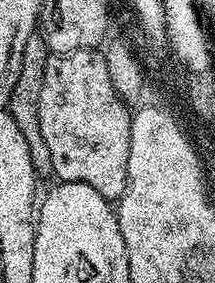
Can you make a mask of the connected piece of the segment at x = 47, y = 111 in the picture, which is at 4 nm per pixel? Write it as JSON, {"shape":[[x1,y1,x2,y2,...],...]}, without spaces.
{"shape":[[80,49,49,56,47,71,43,71,43,92,39,95,39,129,43,131,43,140,51,154,53,177,58,182,87,183,87,187,95,187,111,203,120,199,127,183,131,109,113,89,104,52]]}

